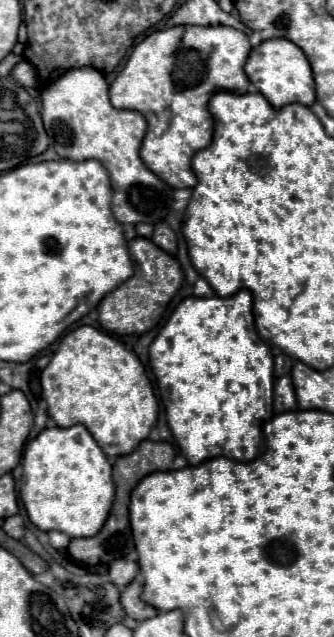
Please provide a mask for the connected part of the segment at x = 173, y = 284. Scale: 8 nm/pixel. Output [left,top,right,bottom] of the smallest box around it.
[98,236,184,336]

